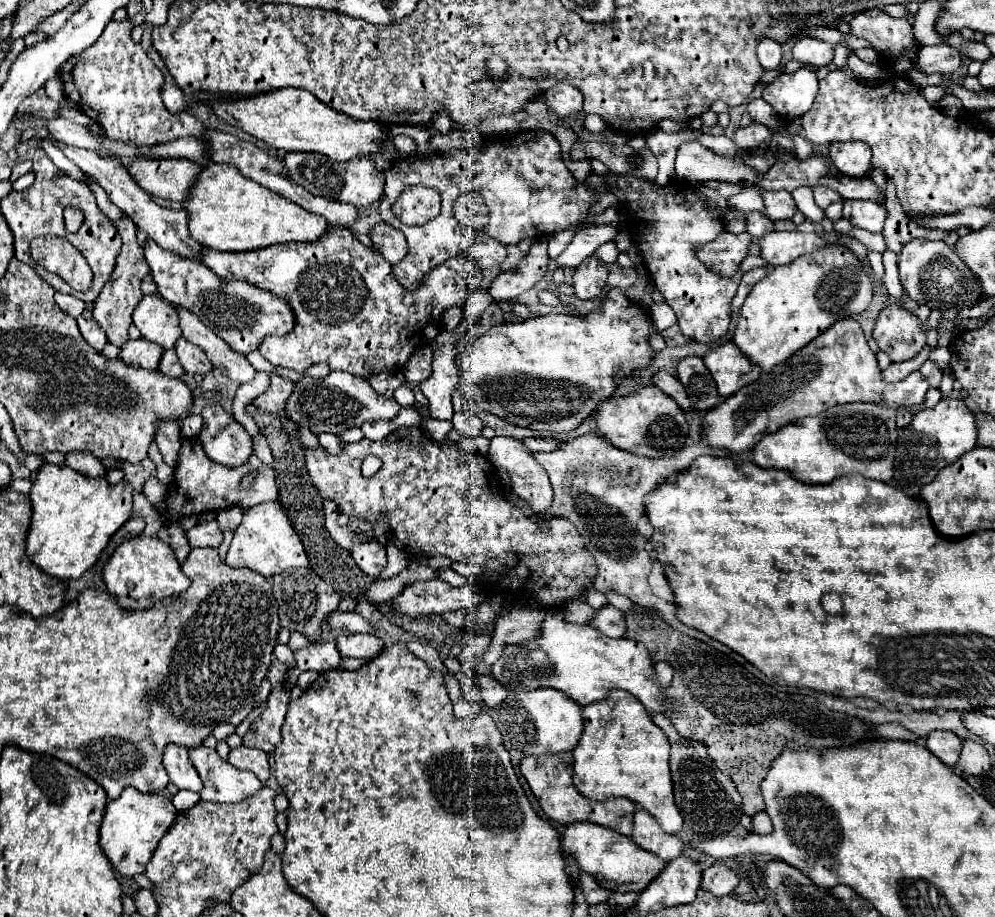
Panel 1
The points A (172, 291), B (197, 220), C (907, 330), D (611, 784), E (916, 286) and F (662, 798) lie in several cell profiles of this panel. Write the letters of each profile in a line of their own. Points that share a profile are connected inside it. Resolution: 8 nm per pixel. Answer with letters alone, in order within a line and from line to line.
A
B
C
D F
E

